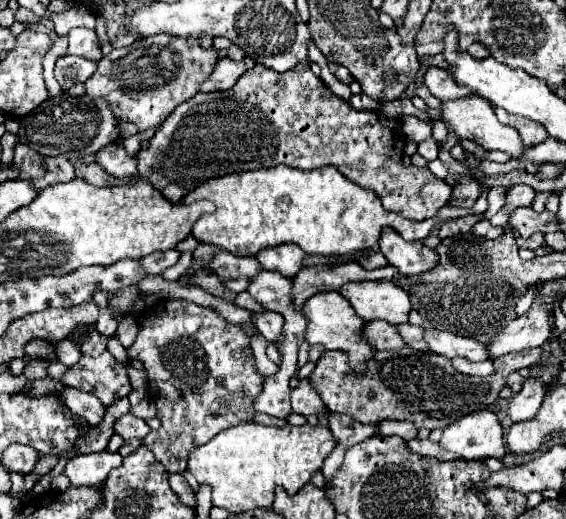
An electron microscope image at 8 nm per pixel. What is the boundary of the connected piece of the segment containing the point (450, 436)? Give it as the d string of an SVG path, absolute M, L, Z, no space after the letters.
M491 409L473 411L449 425L439 445L467 461L483 461L487 457L501 459L505 455L503 427Z

